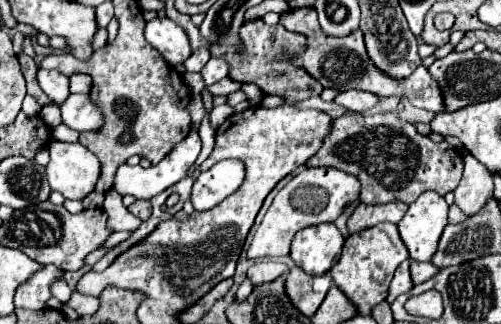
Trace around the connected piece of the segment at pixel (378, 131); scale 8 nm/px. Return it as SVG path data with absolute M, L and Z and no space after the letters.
M345 114L331 120L329 134L305 166L337 168L357 176L363 188L363 202L367 204L387 204L393 200L411 204L427 190L441 196L453 192L461 180L463 158L447 142L431 142L427 136L421 136L399 114Z

